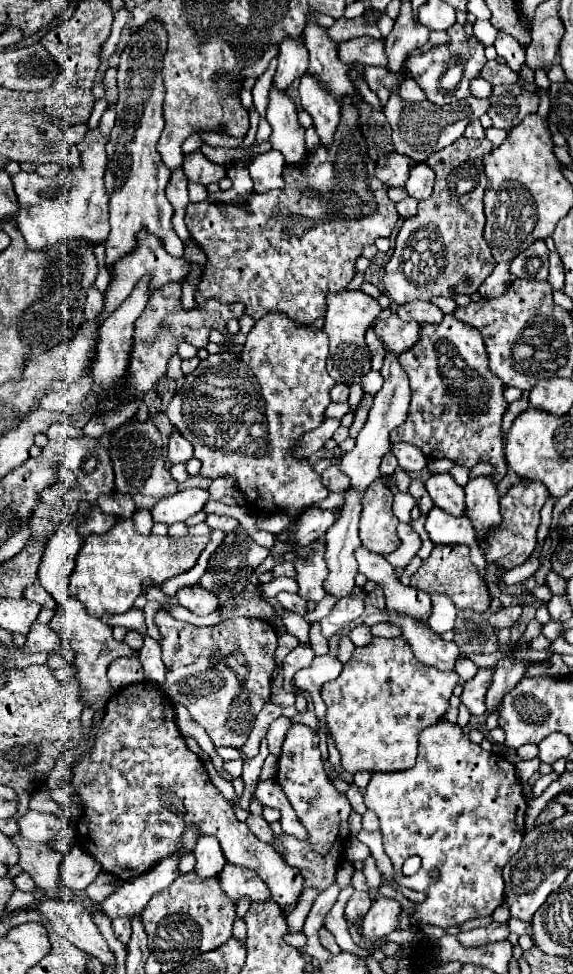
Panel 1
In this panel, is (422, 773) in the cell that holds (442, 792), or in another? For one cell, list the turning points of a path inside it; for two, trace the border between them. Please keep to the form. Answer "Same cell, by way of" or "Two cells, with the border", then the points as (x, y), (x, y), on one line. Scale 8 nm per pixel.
Same cell, by way of (442, 791)

